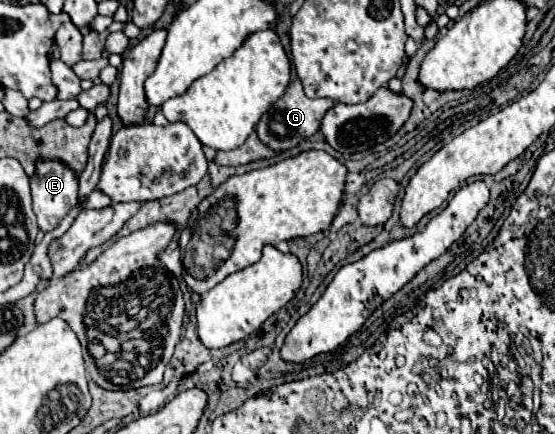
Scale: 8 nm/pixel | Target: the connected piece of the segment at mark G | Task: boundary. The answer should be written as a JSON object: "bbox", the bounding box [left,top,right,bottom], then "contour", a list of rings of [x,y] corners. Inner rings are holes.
{"bbox":[256,79,334,151],"contour":[[[294,79],[288,85],[286,93],[262,115],[262,119],[256,127],[256,133],[268,147],[272,147],[276,151],[288,151],[288,149],[296,147],[298,141],[306,139],[318,131],[320,121],[330,107],[334,107],[332,99],[310,99],[310,97],[306,97],[300,79]]]}

